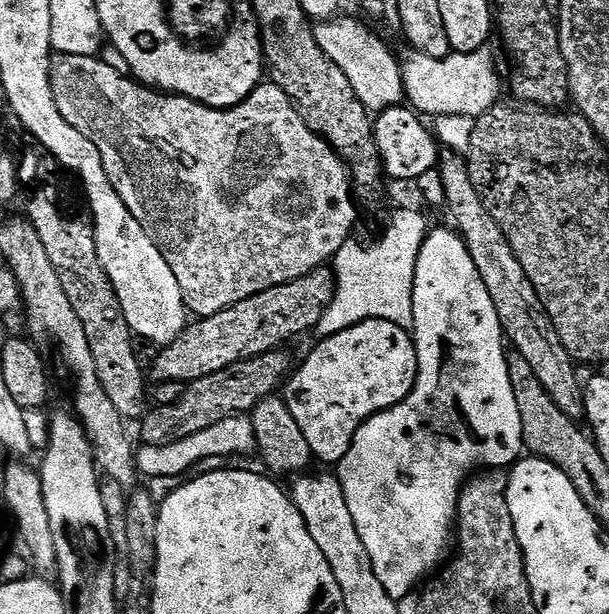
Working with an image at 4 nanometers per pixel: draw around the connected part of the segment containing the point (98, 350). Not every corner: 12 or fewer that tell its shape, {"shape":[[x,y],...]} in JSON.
{"shape":[[52,154],[17,170],[25,217],[85,324],[97,376],[125,420],[149,406],[145,366],[91,224],[59,211]]}

